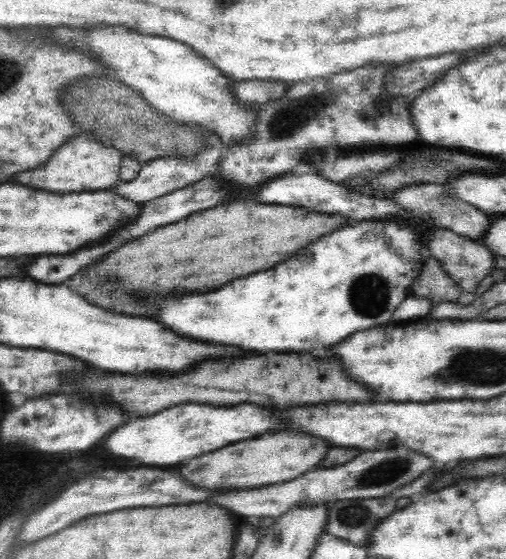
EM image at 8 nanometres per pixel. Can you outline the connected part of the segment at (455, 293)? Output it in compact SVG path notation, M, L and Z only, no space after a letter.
M430 253L421 258L420 269L410 282L408 292L409 296L424 298L433 306L443 302L457 303L465 293L443 269L443 263Z

